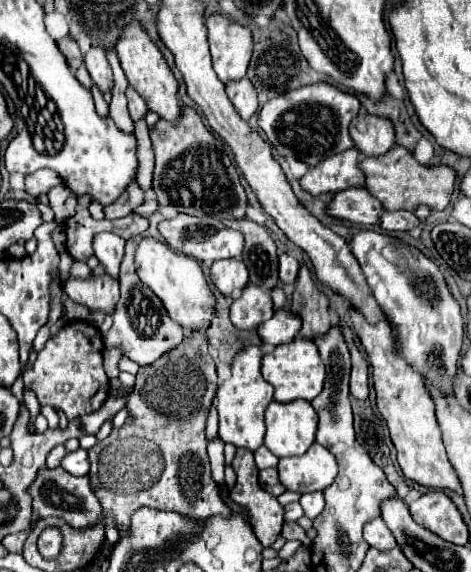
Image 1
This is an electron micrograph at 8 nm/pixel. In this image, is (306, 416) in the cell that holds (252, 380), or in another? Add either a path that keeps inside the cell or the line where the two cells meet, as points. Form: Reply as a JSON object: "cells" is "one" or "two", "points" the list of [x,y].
{"cells":"two","points":[[264,445],[264,435],[266,432],[264,415],[267,406],[269,406],[269,404],[272,401],[274,401]]}

